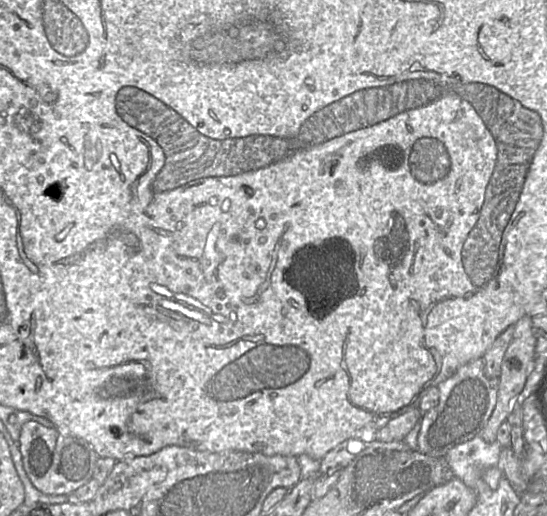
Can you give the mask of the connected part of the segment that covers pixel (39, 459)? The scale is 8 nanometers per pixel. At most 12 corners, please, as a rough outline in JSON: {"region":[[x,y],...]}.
{"region":[[23,424],[23,469],[47,495],[87,483],[99,456],[84,439]]}

